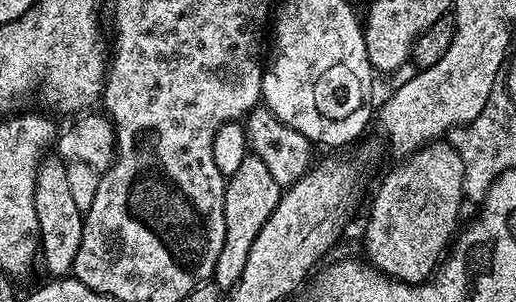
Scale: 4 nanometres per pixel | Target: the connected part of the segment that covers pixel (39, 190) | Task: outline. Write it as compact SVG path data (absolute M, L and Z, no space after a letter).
M46 155L37 171L35 186L35 214L39 214L41 231L40 267L45 267L50 277L65 278L72 273L75 254L79 254L79 242L83 242L85 217L75 206L71 189L67 182L69 164L56 155Z

